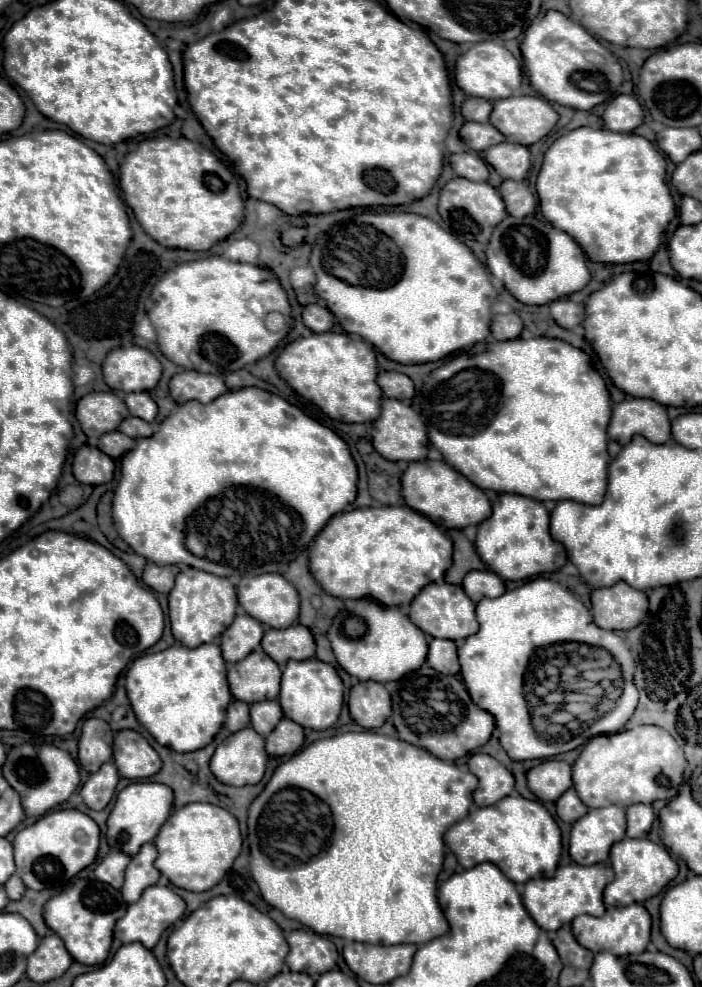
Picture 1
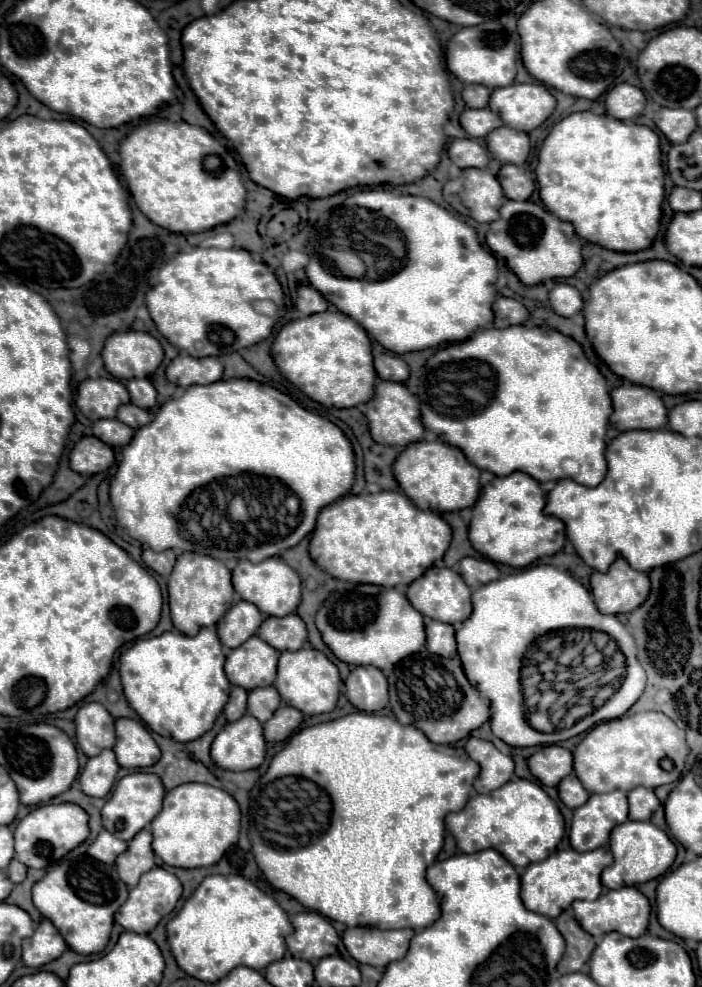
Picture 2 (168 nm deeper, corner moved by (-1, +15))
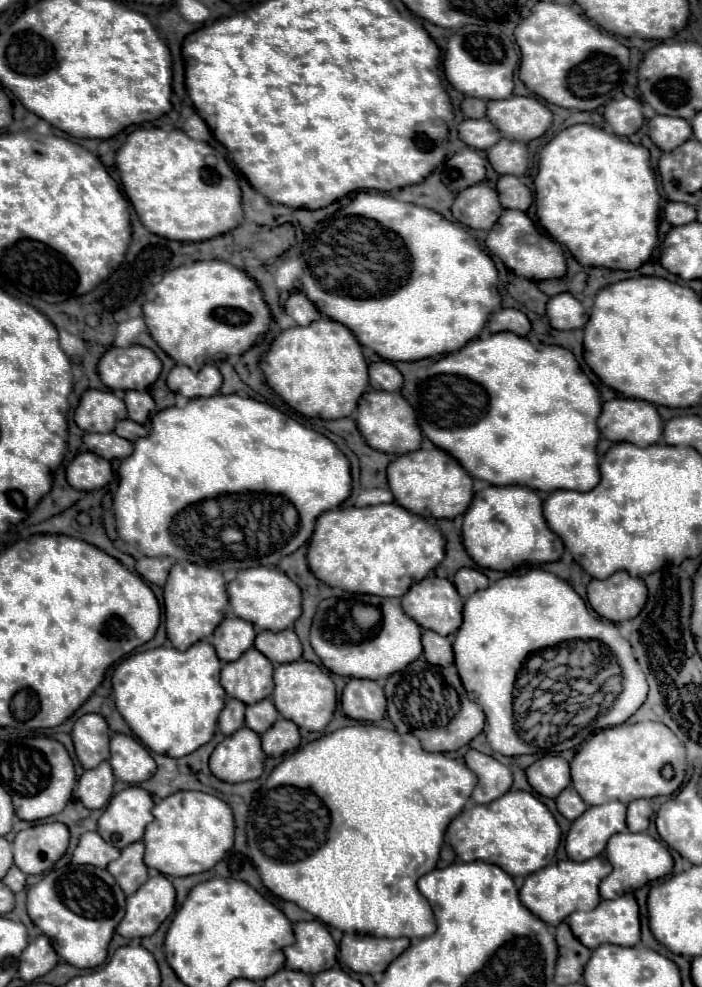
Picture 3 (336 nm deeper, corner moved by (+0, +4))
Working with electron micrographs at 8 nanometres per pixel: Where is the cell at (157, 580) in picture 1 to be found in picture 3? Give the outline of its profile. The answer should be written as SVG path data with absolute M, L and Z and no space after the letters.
M139 558L137 564L135 564L135 570L147 580L147 582L153 582L157 586L163 586L165 580L167 580L167 574L169 574L169 568L171 568L173 560L171 558Z

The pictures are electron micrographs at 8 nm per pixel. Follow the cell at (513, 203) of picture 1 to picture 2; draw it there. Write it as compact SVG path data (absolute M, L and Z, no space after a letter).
M502 165L498 181L508 199L528 199L534 191L534 177L526 167Z

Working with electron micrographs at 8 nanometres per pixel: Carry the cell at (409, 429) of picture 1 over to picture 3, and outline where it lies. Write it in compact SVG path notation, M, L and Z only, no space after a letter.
M377 390L365 392L365 396L361 396L359 400L355 422L365 442L379 452L399 456L421 448L421 428L417 424L415 412L399 392L377 392Z

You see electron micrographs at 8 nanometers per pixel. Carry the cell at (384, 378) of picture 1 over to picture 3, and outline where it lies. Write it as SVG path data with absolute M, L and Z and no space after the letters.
M391 362L369 364L369 380L375 390L395 392L403 386L403 376Z

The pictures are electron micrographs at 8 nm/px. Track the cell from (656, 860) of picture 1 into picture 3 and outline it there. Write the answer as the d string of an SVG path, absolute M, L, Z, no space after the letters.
M621 832L621 834L613 834L607 842L607 860L611 862L613 870L607 878L601 880L599 884L599 894L601 898L617 898L629 892L639 890L641 886L663 878L665 874L671 872L673 868L673 858L667 850L665 844L661 844L659 840L651 838L645 832L633 834L633 832Z

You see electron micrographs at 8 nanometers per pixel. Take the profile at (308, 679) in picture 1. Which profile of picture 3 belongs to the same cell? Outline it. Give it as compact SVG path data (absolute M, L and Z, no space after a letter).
M307 660L279 664L273 672L273 682L275 690L271 694L271 700L283 718L293 720L299 728L305 728L309 732L321 732L331 722L337 704L337 692L333 680L321 666Z

